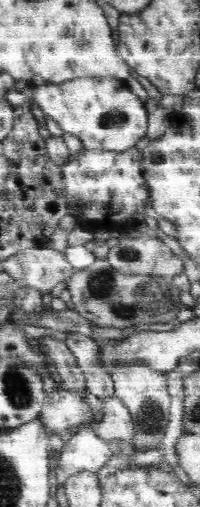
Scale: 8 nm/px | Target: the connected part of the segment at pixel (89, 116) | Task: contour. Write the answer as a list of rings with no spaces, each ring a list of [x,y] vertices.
[[[74,76],[61,83],[26,84],[17,80],[16,89],[31,96],[39,107],[58,124],[58,129],[81,140],[85,150],[121,153],[135,147],[147,134],[149,113],[145,103],[131,91],[126,80],[116,76]]]

